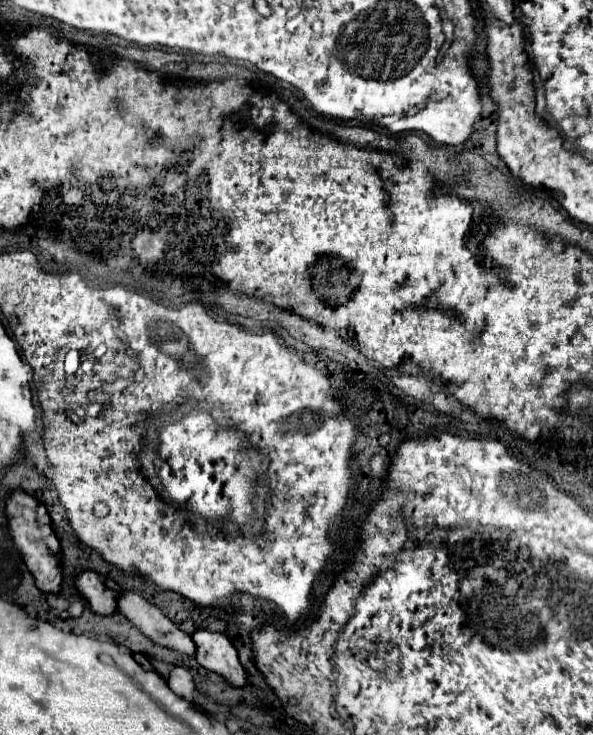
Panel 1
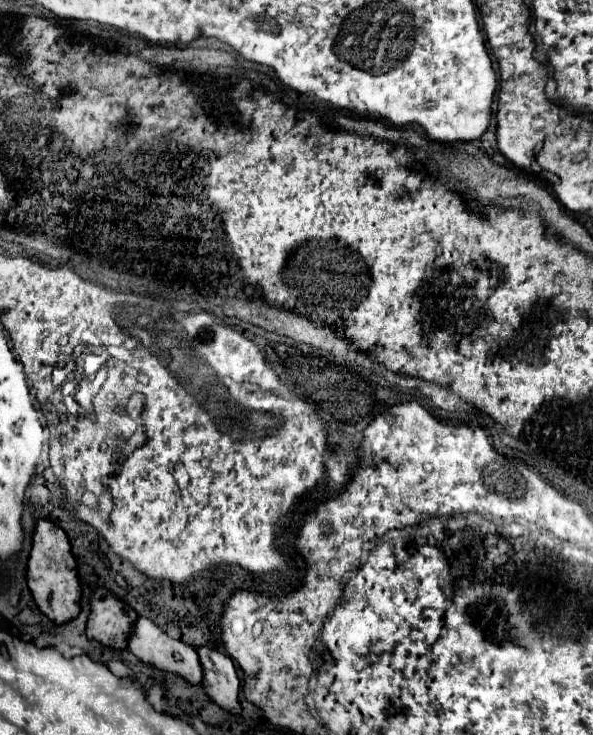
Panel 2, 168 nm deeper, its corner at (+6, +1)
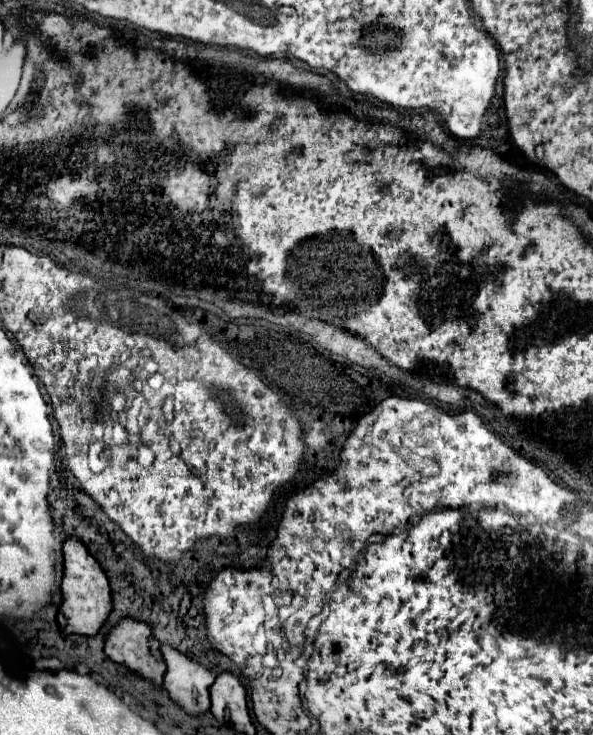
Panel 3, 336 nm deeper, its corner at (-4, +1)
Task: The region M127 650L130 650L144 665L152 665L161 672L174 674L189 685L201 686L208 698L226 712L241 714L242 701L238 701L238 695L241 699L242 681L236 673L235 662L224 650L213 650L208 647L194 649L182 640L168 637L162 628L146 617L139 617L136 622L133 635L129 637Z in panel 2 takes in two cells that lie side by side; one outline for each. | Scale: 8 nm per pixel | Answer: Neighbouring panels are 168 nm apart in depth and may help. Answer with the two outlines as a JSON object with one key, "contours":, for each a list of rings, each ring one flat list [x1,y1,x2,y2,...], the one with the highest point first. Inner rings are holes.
{"contours":[[[139,617,133,628,133,635,129,637,127,650,130,650,135,657,149,666,176,675,185,680,189,685,201,686,203,682,203,667,199,659,197,649,186,645,182,640,168,637,162,628,156,626,151,619]],[[208,647,197,649,203,667,201,687,208,698,226,712,241,714,242,681,236,673,235,662,224,650,213,650]]]}

